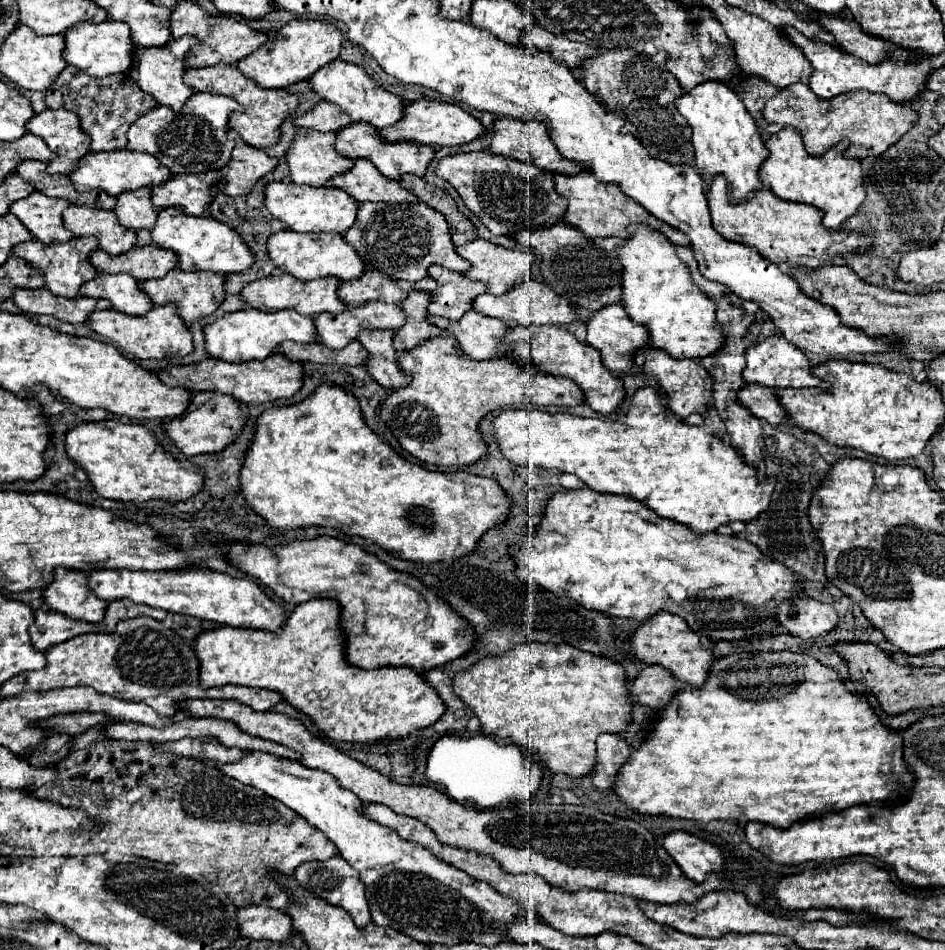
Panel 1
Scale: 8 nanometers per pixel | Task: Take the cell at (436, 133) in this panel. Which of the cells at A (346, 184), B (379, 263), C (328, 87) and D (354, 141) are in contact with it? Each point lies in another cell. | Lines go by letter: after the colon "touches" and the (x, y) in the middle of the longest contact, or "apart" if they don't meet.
A: apart
B: apart
C: touches (397, 120)
D: touches (404, 140)

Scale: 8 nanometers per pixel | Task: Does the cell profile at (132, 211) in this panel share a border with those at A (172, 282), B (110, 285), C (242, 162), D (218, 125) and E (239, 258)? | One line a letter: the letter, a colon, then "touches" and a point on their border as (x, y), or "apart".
A: apart
B: apart
C: apart
D: apart
E: touches (155, 220)

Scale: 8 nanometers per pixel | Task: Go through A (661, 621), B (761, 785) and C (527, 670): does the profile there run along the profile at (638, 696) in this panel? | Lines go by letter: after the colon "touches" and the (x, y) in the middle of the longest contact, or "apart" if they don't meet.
A: touches (665, 669)
B: touches (669, 700)
C: touches (628, 692)

